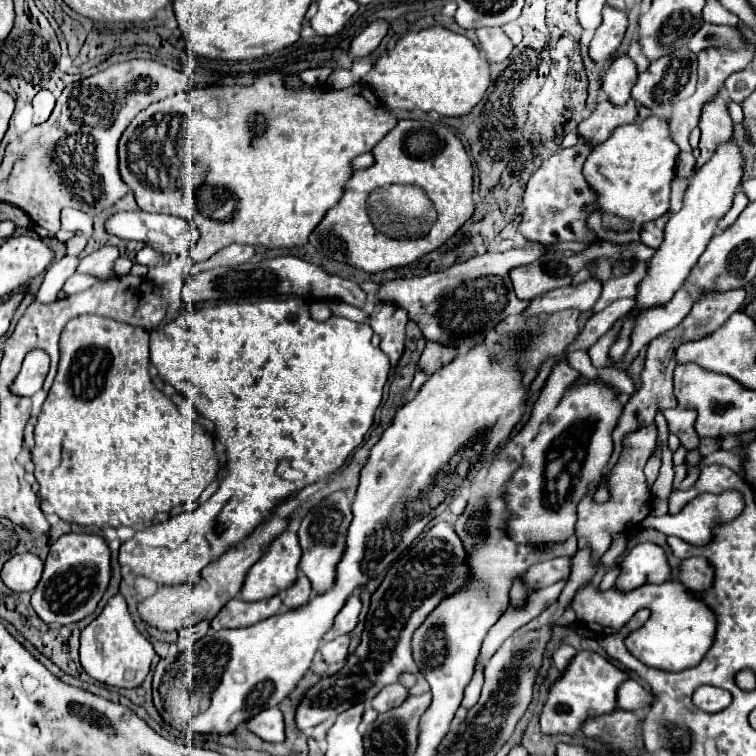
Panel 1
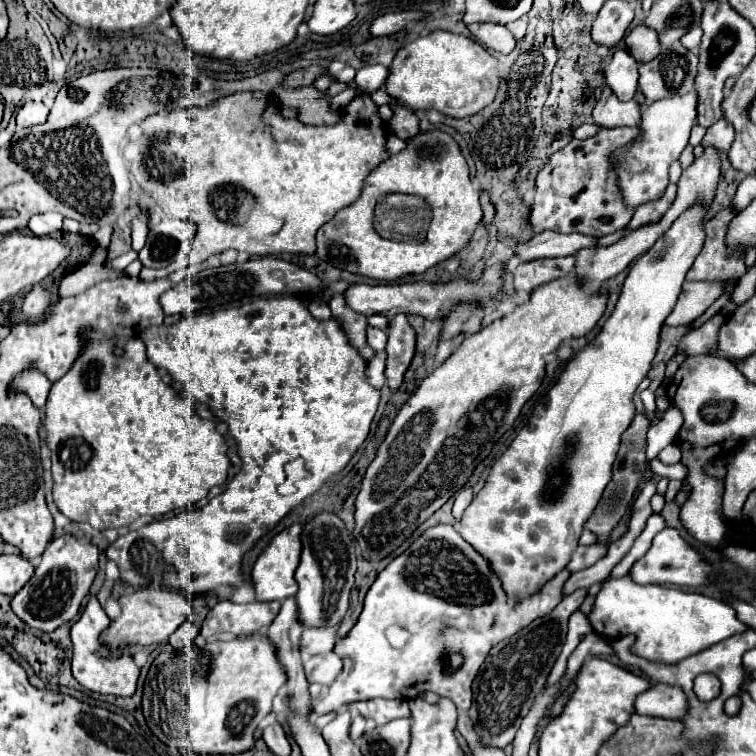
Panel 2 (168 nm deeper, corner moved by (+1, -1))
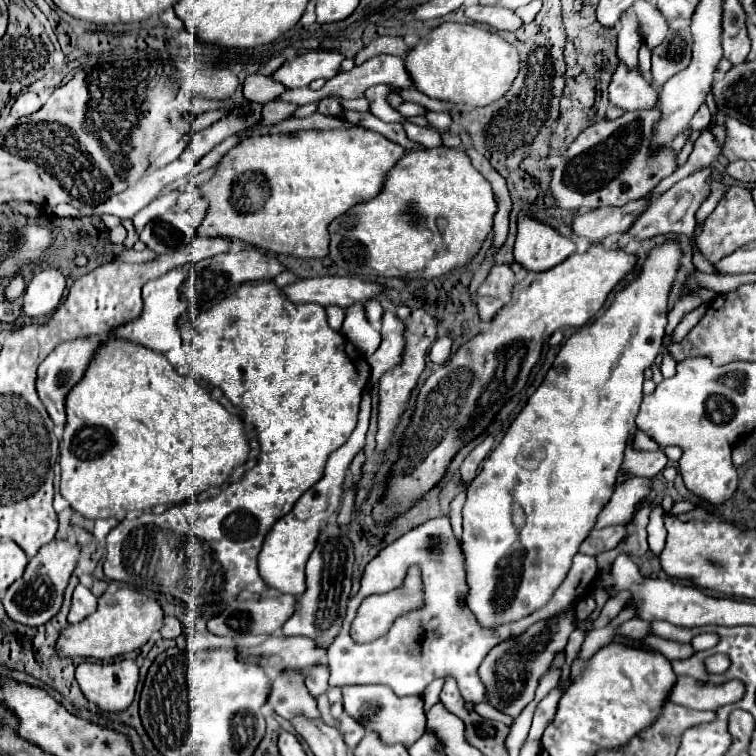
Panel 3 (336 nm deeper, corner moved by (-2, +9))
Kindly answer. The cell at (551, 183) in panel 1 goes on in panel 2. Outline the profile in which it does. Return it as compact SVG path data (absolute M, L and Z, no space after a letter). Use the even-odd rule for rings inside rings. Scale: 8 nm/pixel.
M638 126L602 128L596 136L572 140L566 148L552 154L550 162L538 172L536 178L536 198L530 216L532 228L536 232L582 232L596 238L626 228L634 216L634 208L626 208L624 204L618 186L618 172L614 170L610 158L618 148L630 144L638 132Z

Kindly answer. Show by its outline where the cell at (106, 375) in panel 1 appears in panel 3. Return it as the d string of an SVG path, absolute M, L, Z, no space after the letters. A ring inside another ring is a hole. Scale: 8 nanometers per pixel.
M109 338L99 348L97 354L93 354L93 362L89 362L89 370L85 370L85 378L73 386L69 392L69 398L65 398L65 432L63 432L63 444L61 444L61 496L71 504L75 512L79 512L85 518L97 520L97 518L115 518L123 520L129 512L141 512L145 508L153 508L157 504L179 504L183 500L193 498L201 492L205 492L211 486L221 486L235 466L243 464L249 454L249 442L245 436L243 414L234 415L225 409L228 398L223 396L220 388L211 386L207 382L200 383L194 376L179 376L175 368L169 364L167 356L155 350L149 350L147 346L133 344L125 338Z

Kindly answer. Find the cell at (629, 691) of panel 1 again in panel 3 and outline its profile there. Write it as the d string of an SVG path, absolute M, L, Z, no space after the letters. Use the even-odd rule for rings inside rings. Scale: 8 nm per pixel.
M677 676L667 700L679 706L689 706L691 710L717 710L725 704L735 704L745 696L745 686L739 680L729 680L725 684L705 684L689 676Z

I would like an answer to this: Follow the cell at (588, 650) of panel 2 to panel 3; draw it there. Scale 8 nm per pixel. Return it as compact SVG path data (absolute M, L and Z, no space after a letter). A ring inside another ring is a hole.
M645 636L641 640L645 646L661 652L663 656L667 656L669 660L677 660L677 658L687 658L693 654L693 648L689 644L679 644L679 642L669 642L663 638L655 638L655 636Z

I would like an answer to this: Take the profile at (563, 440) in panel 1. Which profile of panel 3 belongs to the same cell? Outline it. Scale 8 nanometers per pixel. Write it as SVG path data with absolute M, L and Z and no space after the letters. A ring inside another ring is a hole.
M667 238L663 244L651 248L647 252L647 258L641 266L641 272L637 274L635 280L631 280L623 290L619 290L615 294L615 300L611 302L609 310L599 316L597 320L593 320L591 326L583 326L579 328L559 350L551 370L547 372L543 384L535 390L535 394L527 400L527 406L521 410L521 414L513 420L513 424L509 426L507 434L503 436L503 440L499 442L499 446L487 456L483 470L477 474L477 478L469 484L467 488L467 502L463 506L463 554L465 554L465 570L467 570L467 582L469 582L469 598L467 598L467 606L471 608L471 612L477 616L481 626L497 626L497 624L507 624L519 618L525 618L527 614L535 612L537 608L545 606L545 602L553 596L553 592L557 590L557 586L565 580L569 568L571 568L571 560L577 554L581 542L587 538L587 534L591 532L597 514L601 512L601 508L609 502L611 494L613 494L613 486L615 486L615 478L617 472L621 468L623 462L623 450L627 444L629 434L637 428L635 426L635 416L639 412L639 404L643 400L643 372L645 368L649 368L659 350L661 350L661 342L665 336L665 326L667 326L667 312L669 312L669 294L675 282L675 276L679 272L679 262L683 258L683 250L679 244L679 238ZM513 504L519 504L525 512L525 522L523 524L515 524L513 522Z

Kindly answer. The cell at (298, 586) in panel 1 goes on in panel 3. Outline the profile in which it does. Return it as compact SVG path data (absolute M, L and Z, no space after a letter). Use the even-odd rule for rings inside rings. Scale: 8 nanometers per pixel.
M299 668L283 670L275 676L269 692L269 702L285 720L293 720L297 714L303 718L323 720L317 708L317 700L309 694L309 690L305 690L305 674L301 674Z

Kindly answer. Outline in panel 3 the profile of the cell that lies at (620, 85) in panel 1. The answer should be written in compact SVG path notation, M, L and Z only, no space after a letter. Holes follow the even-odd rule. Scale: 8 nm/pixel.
M627 10L619 24L619 38L617 38L617 58L621 64L633 68L637 66L637 52L641 48L641 32L639 22L631 10Z

